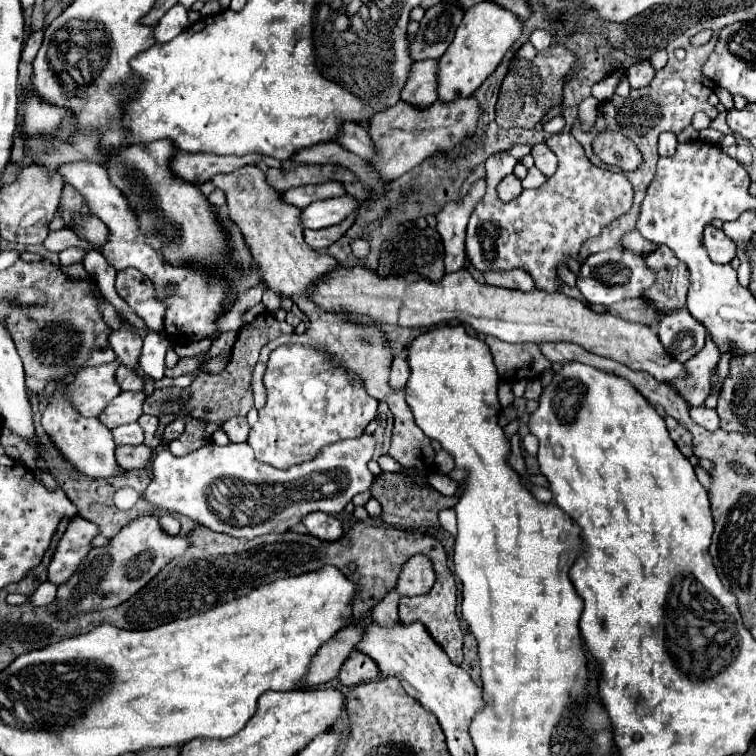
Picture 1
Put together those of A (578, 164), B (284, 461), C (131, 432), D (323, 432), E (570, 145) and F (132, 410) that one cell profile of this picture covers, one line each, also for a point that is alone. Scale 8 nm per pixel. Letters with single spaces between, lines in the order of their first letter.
A E
B D
C
F

